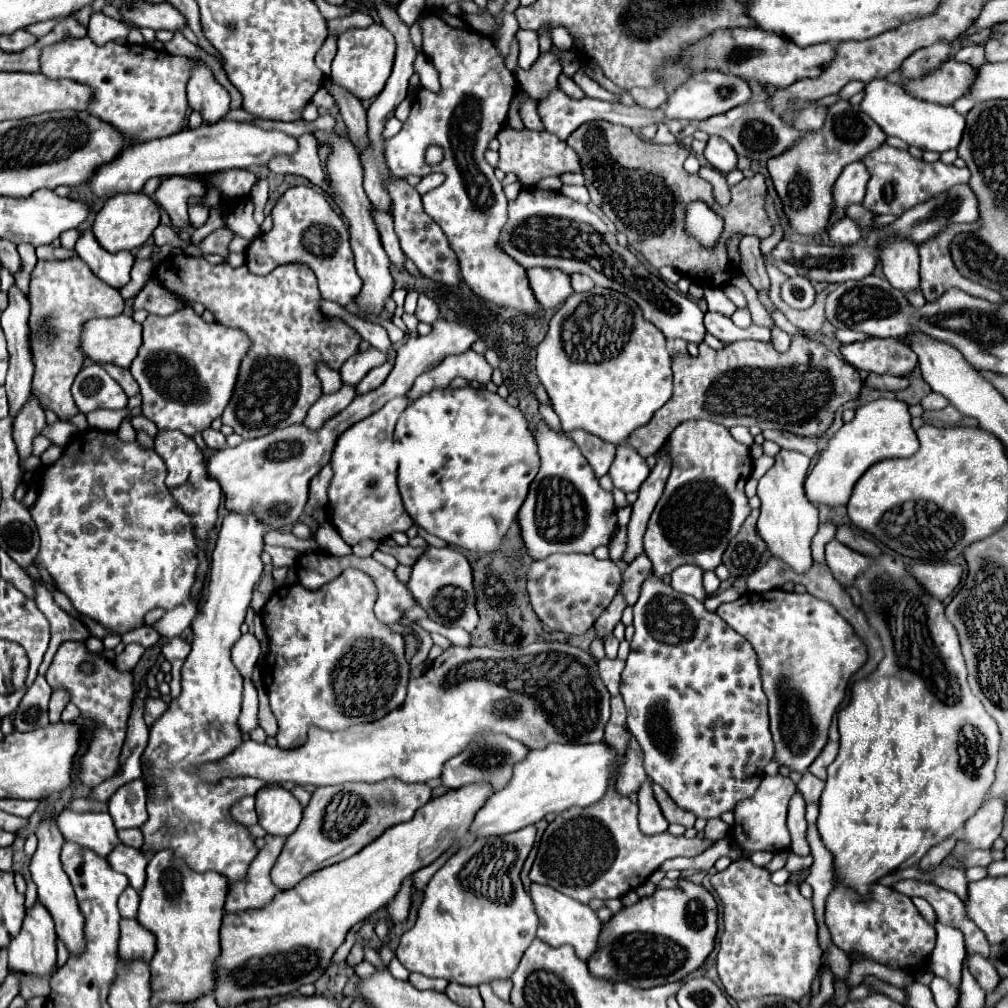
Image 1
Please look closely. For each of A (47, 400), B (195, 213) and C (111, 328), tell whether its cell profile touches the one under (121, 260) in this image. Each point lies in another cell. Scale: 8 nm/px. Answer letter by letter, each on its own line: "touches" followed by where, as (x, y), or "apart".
A: touches (96, 275)
B: apart
C: apart

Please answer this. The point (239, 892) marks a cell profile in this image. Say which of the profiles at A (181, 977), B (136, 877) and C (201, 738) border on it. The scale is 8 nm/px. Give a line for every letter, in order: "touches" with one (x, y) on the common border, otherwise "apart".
A: touches (224, 898)
B: apart
C: touches (247, 869)

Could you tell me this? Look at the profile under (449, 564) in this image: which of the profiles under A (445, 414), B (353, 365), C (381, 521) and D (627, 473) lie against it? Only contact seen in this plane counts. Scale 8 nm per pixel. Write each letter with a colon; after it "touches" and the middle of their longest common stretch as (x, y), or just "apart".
A: touches (456, 547)
B: apart
C: apart
D: apart

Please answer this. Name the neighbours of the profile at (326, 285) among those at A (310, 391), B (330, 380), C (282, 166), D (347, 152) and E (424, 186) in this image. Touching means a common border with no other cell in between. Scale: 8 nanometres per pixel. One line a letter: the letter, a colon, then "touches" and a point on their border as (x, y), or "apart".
A: touches (289, 262)
B: apart
C: touches (316, 186)
D: touches (353, 257)
E: apart

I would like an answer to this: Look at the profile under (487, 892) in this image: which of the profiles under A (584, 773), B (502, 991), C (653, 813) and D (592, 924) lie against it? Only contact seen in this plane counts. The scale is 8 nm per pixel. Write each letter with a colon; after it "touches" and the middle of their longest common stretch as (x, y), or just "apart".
A: touches (505, 833)
B: touches (498, 979)
C: apart
D: touches (535, 912)

